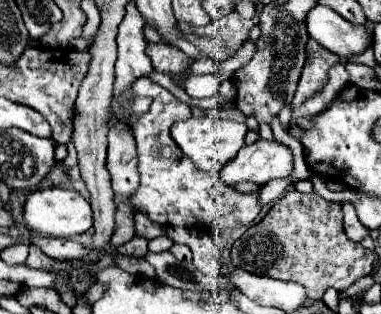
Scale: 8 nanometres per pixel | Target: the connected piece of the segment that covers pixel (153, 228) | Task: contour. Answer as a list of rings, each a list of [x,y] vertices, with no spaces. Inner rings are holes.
[[[140,212],[140,218],[136,218],[134,222],[134,232],[136,232],[136,238],[146,238],[146,240],[152,240],[152,238],[158,238],[164,234],[164,228],[154,224],[146,214]]]

